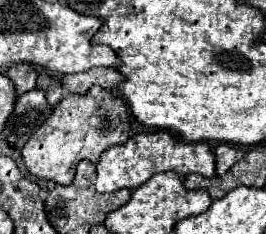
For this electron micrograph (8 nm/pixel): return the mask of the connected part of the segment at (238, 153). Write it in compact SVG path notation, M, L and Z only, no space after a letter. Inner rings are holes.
M218 145L214 149L216 153L216 175L224 175L238 159L244 157L244 149L242 147L236 147L236 145Z

